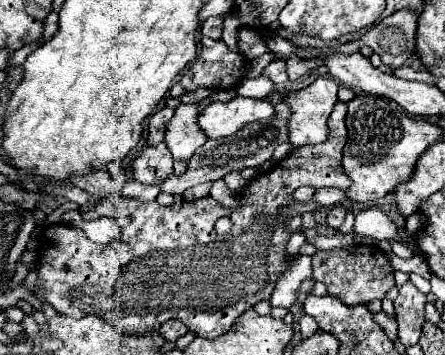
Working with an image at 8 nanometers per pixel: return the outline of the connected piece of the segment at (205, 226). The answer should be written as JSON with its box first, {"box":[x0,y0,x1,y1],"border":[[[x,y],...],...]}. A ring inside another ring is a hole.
{"box":[37,101,351,339],"border":[[[337,101],[333,113],[327,119],[329,137],[319,145],[303,145],[293,149],[283,161],[275,163],[273,169],[259,173],[247,187],[239,191],[239,205],[237,207],[223,207],[213,197],[203,197],[195,203],[179,201],[169,207],[159,205],[157,201],[143,203],[125,195],[113,195],[101,199],[95,207],[83,213],[85,221],[97,217],[111,217],[119,224],[121,241],[111,241],[107,245],[97,245],[87,239],[83,229],[79,227],[65,227],[49,225],[43,229],[39,241],[39,271],[37,271],[37,289],[43,289],[43,301],[47,301],[57,313],[71,315],[75,319],[83,315],[99,315],[107,319],[119,335],[147,335],[149,331],[157,331],[167,319],[179,319],[193,331],[197,337],[215,339],[231,329],[235,319],[249,311],[255,303],[263,299],[271,299],[275,283],[281,273],[287,271],[289,253],[285,249],[291,233],[285,229],[287,217],[281,215],[281,207],[295,203],[293,193],[303,187],[311,185],[315,189],[347,189],[351,179],[343,173],[341,167],[341,151],[347,141],[347,127],[345,127],[347,103]],[[221,217],[229,217],[233,227],[229,233],[219,235],[215,231],[215,221]]]}

